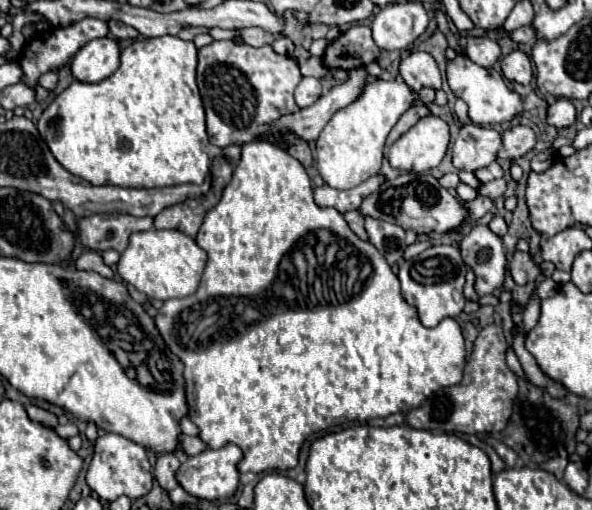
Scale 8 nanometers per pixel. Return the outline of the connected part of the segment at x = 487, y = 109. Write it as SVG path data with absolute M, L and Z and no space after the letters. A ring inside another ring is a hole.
M457 55L453 61L447 61L447 81L455 97L463 99L469 105L469 119L477 125L493 125L511 121L517 113L523 111L523 101L517 93L513 93L503 75L499 75L495 69L485 69L465 55Z

